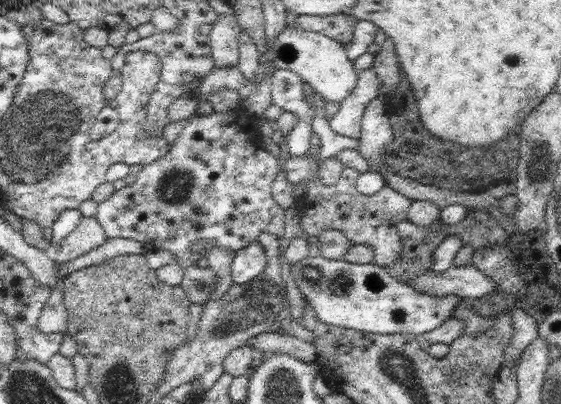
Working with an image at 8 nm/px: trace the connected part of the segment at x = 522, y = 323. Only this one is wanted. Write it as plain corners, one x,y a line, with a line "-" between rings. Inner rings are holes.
515,305
509,306
512,319
514,319
514,335
504,350
504,361
520,359
521,353
538,338
538,325
534,318
526,311
518,309

